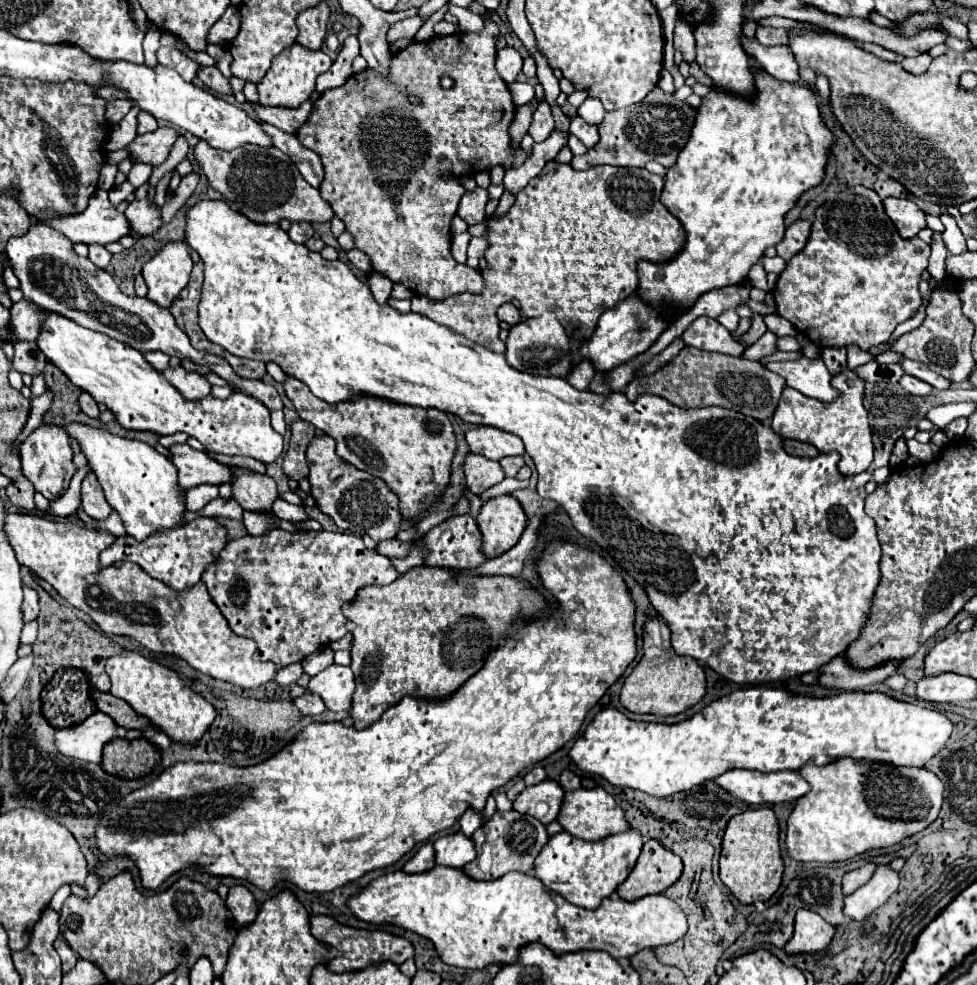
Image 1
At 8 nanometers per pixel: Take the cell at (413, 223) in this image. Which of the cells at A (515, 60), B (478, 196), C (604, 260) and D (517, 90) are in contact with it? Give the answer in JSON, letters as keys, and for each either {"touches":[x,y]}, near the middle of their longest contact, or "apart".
{"A":{"touches":[496,69]},"B":{"touches":[458,203]},"C":{"touches":[454,295]},"D":{"touches":[511,95]}}

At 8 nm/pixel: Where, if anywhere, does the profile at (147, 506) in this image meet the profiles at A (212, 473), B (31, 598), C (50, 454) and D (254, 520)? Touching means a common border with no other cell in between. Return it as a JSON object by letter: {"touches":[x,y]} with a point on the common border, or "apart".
{"A":{"touches":[177,474]},"B":"apart","C":{"touches":[66,431]},"D":"apart"}

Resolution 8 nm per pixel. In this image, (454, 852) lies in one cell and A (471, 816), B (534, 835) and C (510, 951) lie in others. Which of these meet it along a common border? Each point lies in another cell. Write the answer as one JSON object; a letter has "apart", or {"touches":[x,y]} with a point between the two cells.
{"A":{"touches":[464,833]},"B":{"touches":[476,852]},"C":{"touches":[449,866]}}

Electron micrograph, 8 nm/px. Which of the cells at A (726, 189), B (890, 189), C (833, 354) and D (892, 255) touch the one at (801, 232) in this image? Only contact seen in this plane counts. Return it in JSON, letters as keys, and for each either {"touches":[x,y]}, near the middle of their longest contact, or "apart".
{"A":{"touches":[782,237]},"B":"apart","C":"apart","D":{"touches":[805,244]}}

